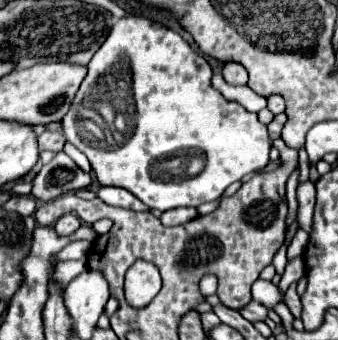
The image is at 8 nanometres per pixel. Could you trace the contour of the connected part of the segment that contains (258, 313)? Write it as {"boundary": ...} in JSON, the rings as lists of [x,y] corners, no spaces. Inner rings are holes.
{"boundary":[[[254,300],[240,309],[239,313],[251,323],[264,321],[268,317],[268,309]]]}

